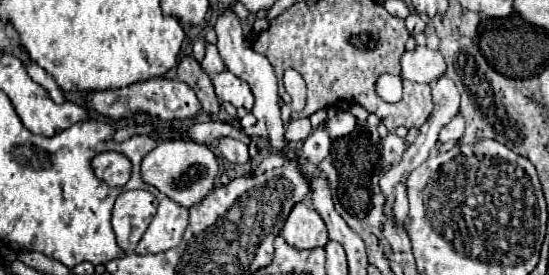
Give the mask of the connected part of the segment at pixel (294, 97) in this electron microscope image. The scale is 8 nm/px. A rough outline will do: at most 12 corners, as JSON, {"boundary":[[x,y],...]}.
{"boundary":[[295,69],[285,71],[283,83],[291,103],[281,107],[288,125],[290,111],[304,108],[307,88]]}

